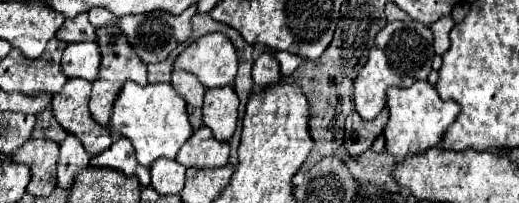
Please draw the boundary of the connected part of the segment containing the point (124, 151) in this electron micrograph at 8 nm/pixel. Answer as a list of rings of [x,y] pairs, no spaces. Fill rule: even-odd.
[[[124,137],[116,139],[112,143],[112,147],[106,149],[104,153],[92,157],[90,165],[92,167],[110,167],[110,169],[118,169],[122,173],[134,173],[134,175],[140,177],[140,183],[144,187],[150,185],[150,173],[148,173],[148,169],[142,167],[142,165],[138,165],[138,161],[134,157],[134,147]]]

